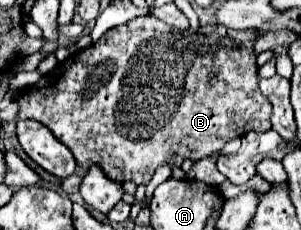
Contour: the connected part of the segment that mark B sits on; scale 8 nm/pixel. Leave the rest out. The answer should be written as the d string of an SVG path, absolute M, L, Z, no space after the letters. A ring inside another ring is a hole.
M137 16L117 28L111 28L107 30L101 40L97 44L91 44L89 48L85 50L79 50L75 54L71 54L65 62L57 64L55 70L47 76L43 76L37 84L25 88L25 92L21 96L17 96L17 104L19 104L19 112L17 112L17 120L25 120L25 118L31 118L31 120L37 120L41 124L45 124L75 156L77 160L77 170L65 178L61 182L63 190L67 194L75 194L79 190L79 184L81 184L81 178L85 176L85 172L89 170L91 164L99 164L105 174L123 184L127 180L133 180L135 184L147 184L155 172L155 168L159 164L163 164L169 156L177 154L179 156L179 162L183 158L190 159L193 162L207 156L213 156L215 152L219 152L227 140L231 138L237 138L237 136L243 136L245 132L261 132L271 129L271 113L272 105L269 100L261 94L261 90L257 88L257 54L253 50L253 44L255 44L255 38L253 32L257 32L255 28L253 30L233 30L233 28L225 28L223 24L207 24L207 26L199 26L199 30L179 30L179 28L173 28L173 26L167 26L165 22L161 20L155 20L151 16Z

